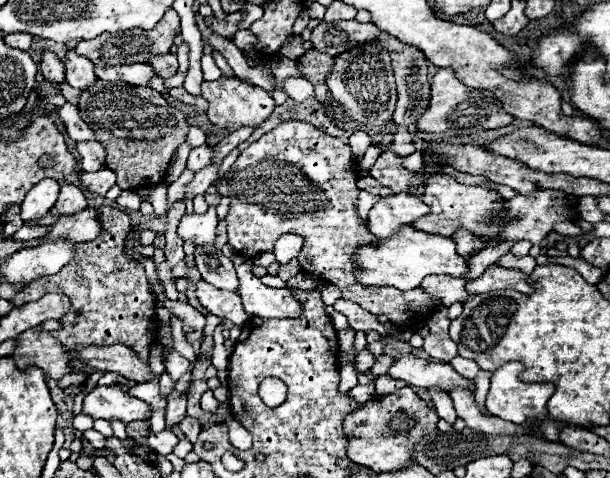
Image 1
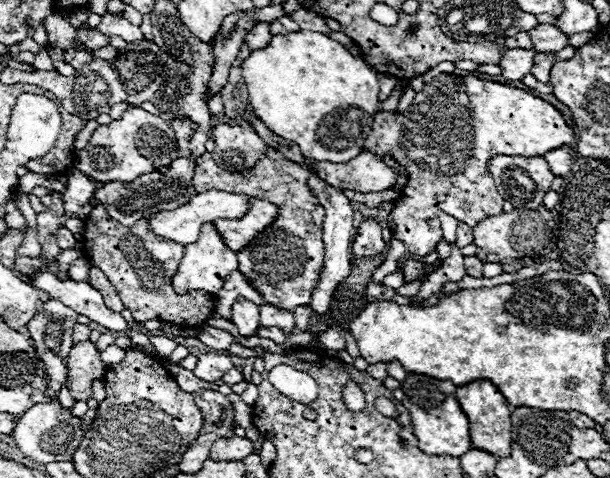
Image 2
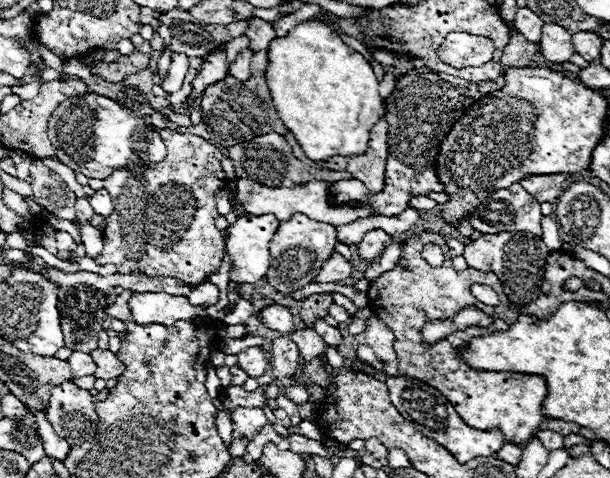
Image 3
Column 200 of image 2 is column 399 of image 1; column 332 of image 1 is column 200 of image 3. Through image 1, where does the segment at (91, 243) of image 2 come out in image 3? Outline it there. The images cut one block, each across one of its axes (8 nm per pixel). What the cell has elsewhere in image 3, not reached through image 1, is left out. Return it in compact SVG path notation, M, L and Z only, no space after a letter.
M174 128L158 130L166 144L166 158L154 166L132 168L128 174L112 176L110 182L110 196L114 202L114 212L106 216L104 228L104 248L94 258L96 264L116 264L118 272L124 274L146 274L146 276L172 276L182 280L188 286L200 286L208 282L208 276L216 272L224 258L224 240L222 232L214 226L214 220L220 216L216 210L214 194L224 188L226 174L220 166L222 152L208 144L204 138L194 134L182 134Z

